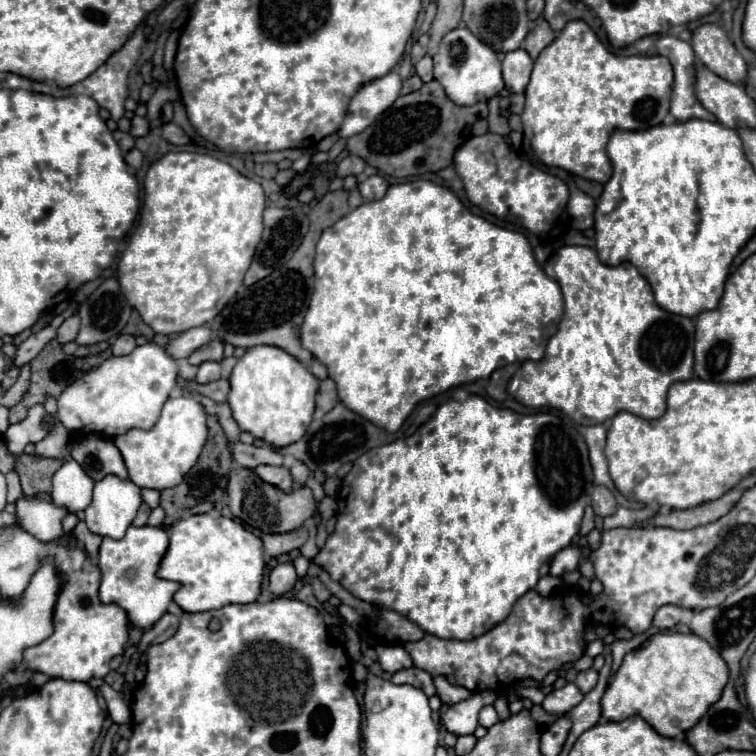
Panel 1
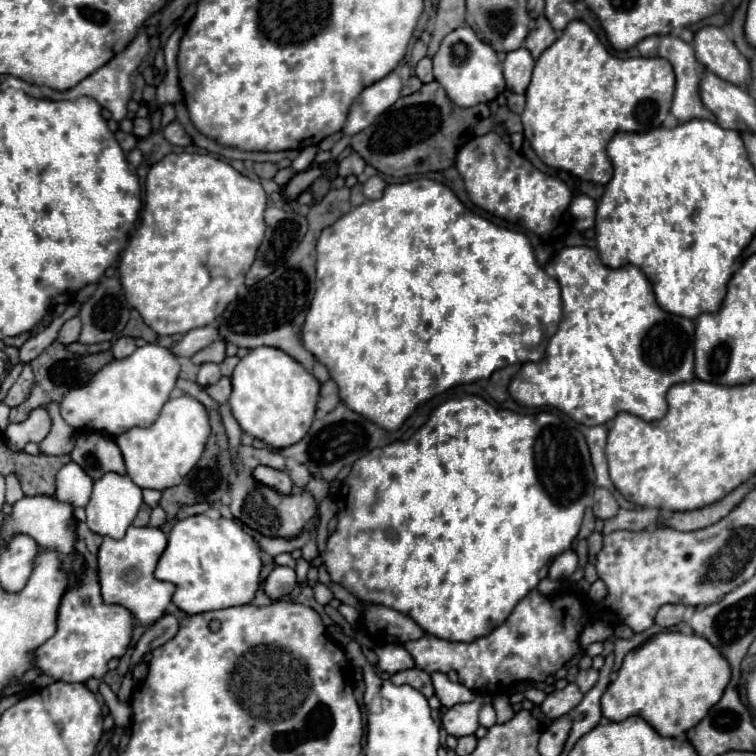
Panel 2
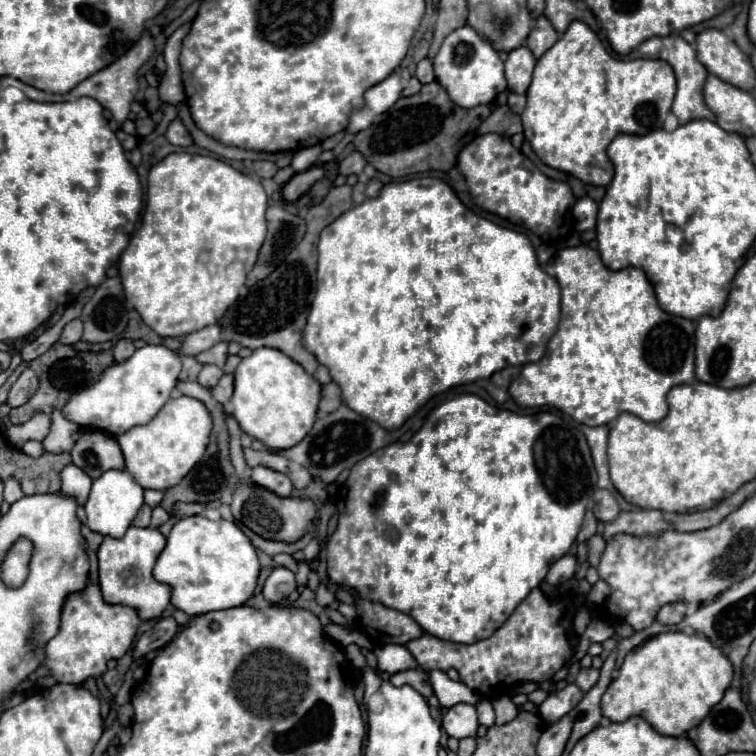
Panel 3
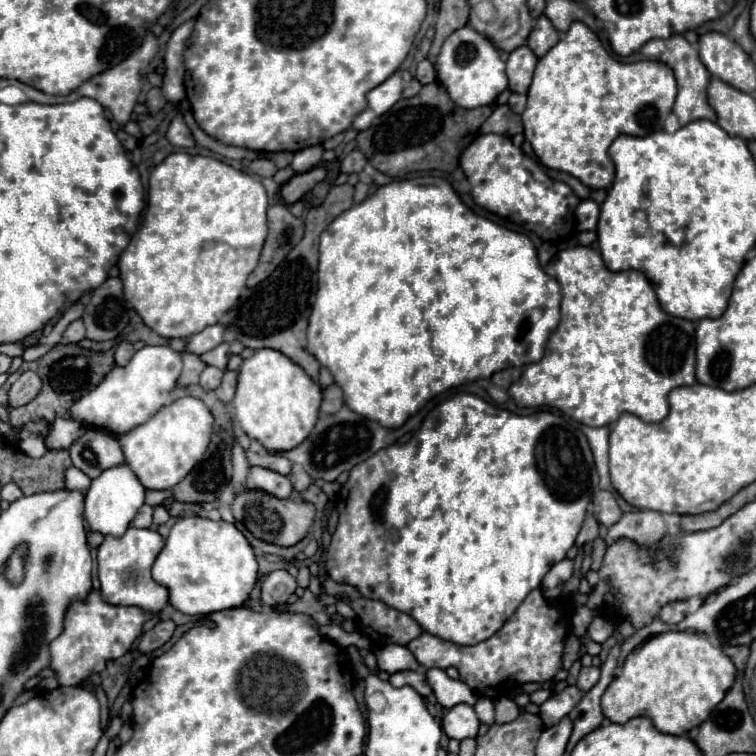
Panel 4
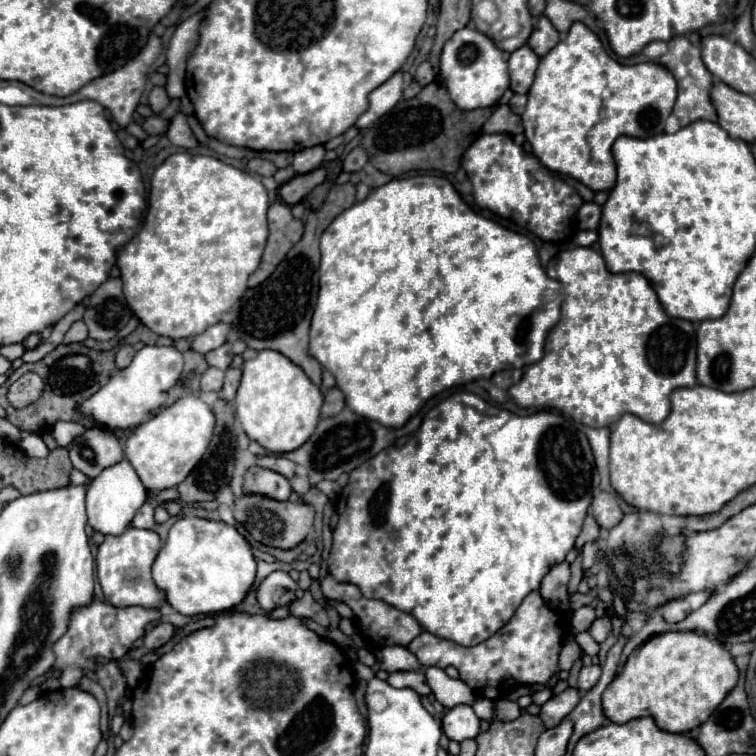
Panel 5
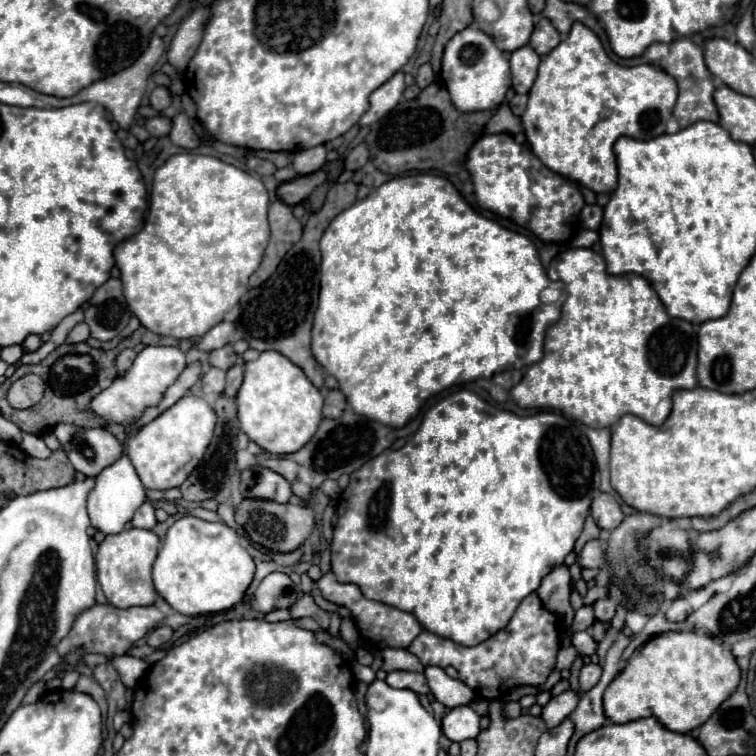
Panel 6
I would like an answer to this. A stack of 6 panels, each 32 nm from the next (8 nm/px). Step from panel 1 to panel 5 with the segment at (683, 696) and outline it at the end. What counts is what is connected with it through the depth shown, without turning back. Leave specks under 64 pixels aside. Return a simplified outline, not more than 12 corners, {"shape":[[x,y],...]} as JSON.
{"shape":[[664,632],[604,690],[616,724],[684,734],[736,682],[722,644]]}

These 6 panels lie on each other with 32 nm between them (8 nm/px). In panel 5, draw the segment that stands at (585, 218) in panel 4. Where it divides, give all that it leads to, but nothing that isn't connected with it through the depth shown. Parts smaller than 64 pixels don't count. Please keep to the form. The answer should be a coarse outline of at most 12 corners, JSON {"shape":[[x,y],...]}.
{"shape":[[584,202],[578,208],[578,228],[596,230],[600,206]]}

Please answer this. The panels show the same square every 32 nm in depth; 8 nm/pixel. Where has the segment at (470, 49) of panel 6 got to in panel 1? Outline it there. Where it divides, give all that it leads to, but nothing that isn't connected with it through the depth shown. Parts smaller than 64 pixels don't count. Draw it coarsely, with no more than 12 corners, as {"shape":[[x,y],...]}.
{"shape":[[464,26],[434,54],[434,78],[460,106],[504,88],[496,52]]}

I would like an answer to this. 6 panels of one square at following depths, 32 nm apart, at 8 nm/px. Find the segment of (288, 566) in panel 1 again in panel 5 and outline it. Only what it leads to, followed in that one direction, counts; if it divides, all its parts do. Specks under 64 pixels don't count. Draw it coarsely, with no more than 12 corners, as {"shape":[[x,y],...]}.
{"shape":[[272,572],[258,586],[264,610],[288,606],[298,584],[288,572]]}

